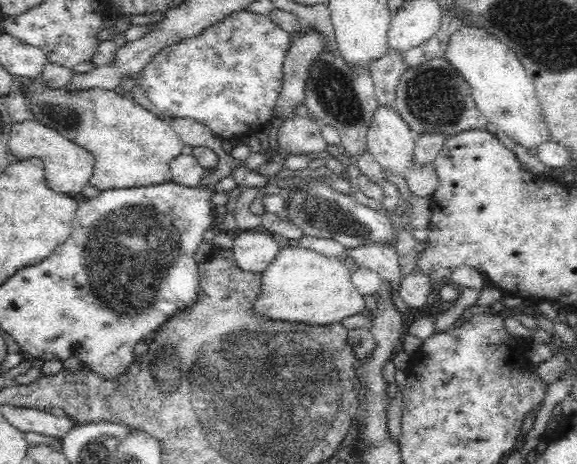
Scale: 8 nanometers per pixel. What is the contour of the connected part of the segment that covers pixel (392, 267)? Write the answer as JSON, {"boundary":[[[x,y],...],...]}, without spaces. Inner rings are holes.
{"boundary":[[[370,242],[356,248],[349,249],[349,256],[354,258],[362,267],[369,268],[387,280],[393,290],[394,305],[401,315],[409,312],[408,307],[399,297],[399,284],[404,275],[398,264],[399,255],[396,253],[394,242]]]}

